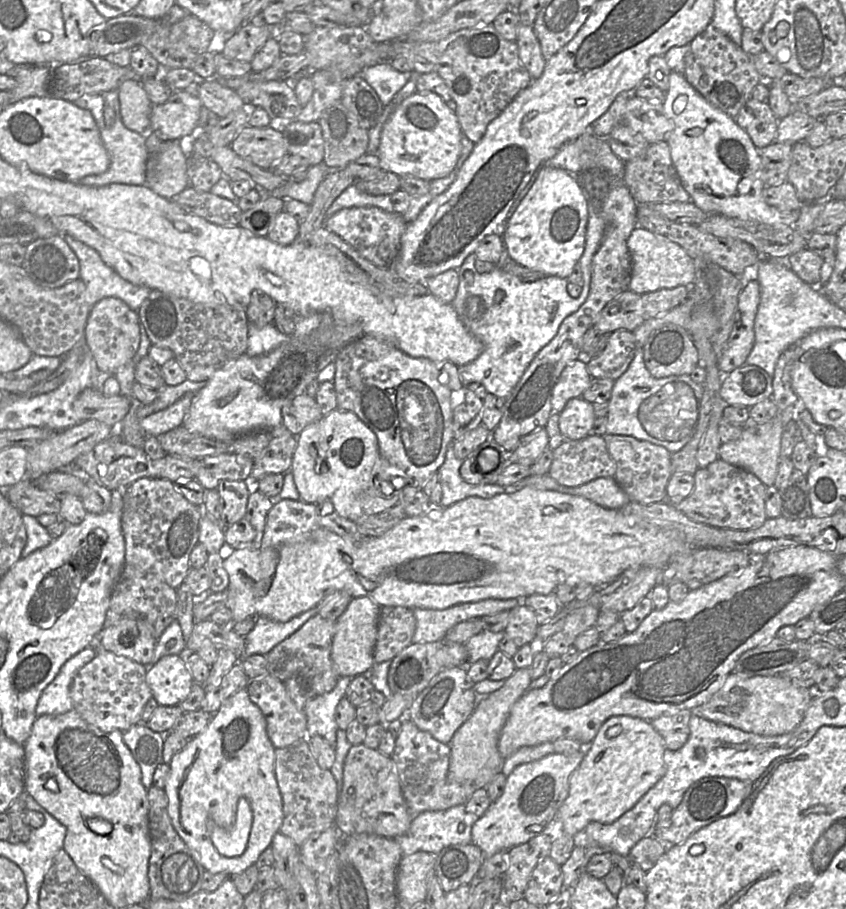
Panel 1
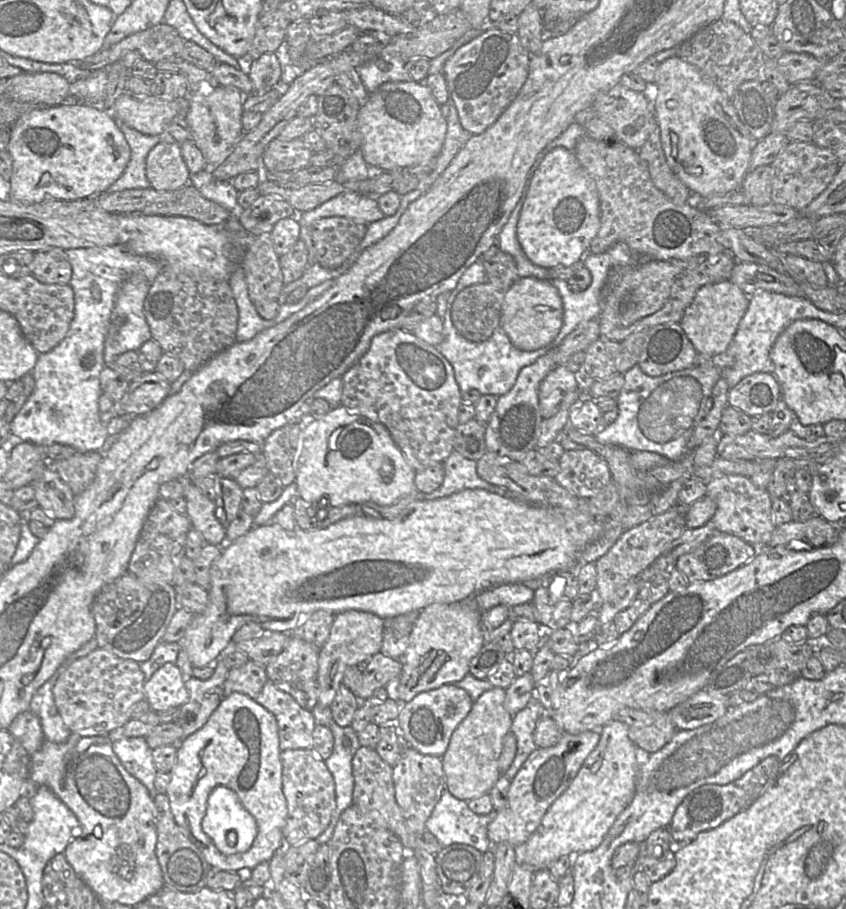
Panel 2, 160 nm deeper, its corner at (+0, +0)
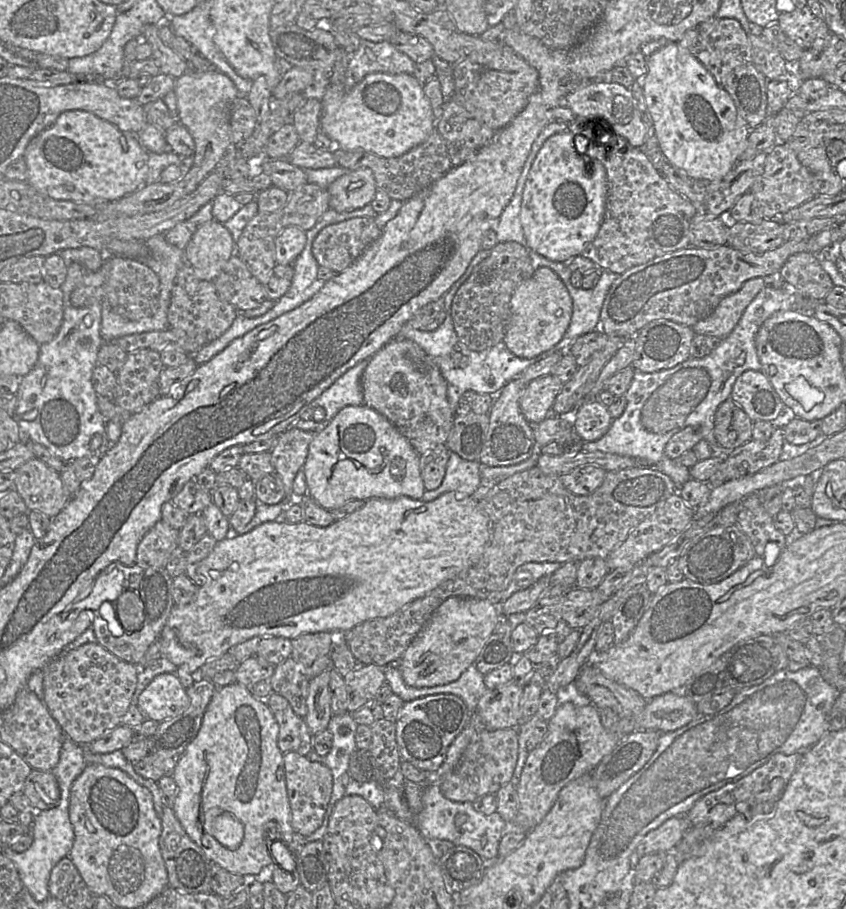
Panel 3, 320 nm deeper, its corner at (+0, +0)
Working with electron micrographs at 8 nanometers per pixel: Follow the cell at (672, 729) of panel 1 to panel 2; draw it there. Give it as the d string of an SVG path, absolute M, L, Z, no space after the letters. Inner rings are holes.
M626 707L618 712L615 719L624 722L629 728L631 741L650 754L668 744L676 733L668 712Z

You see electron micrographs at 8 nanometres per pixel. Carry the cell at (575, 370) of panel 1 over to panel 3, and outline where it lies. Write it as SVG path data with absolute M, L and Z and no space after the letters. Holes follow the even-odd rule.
M552 374L530 381L519 400L525 419L529 423L539 423L551 415L553 404L563 385L560 379Z

